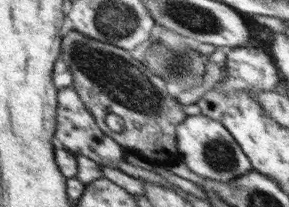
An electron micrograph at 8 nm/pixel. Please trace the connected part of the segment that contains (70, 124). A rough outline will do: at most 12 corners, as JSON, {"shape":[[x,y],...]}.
{"shape":[[70,87],[58,91],[55,140],[117,168],[125,149]]}

